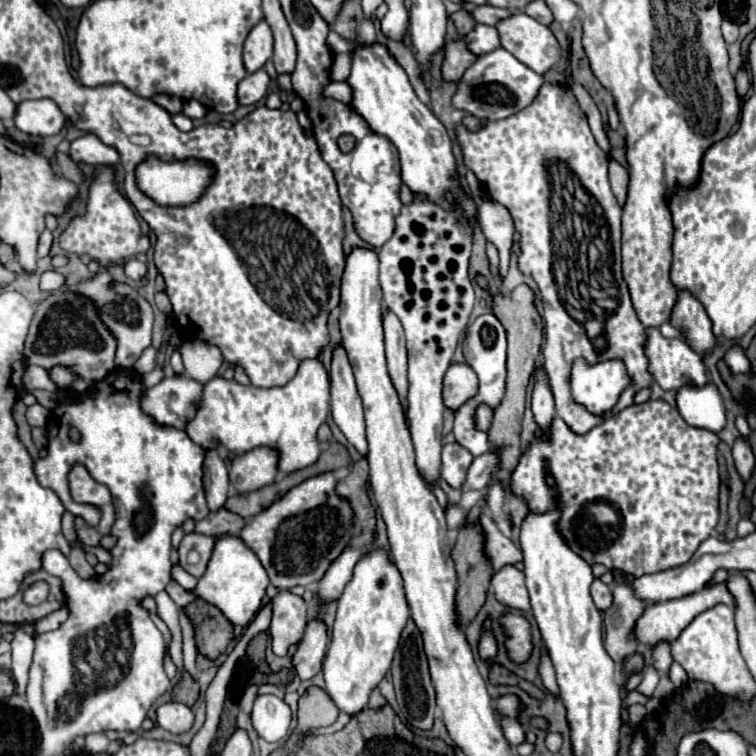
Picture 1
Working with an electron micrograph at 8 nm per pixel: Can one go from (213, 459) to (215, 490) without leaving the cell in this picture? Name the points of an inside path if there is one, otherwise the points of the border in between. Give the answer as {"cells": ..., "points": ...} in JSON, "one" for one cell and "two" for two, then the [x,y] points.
{"cells":"one","points":[[212,475]]}

